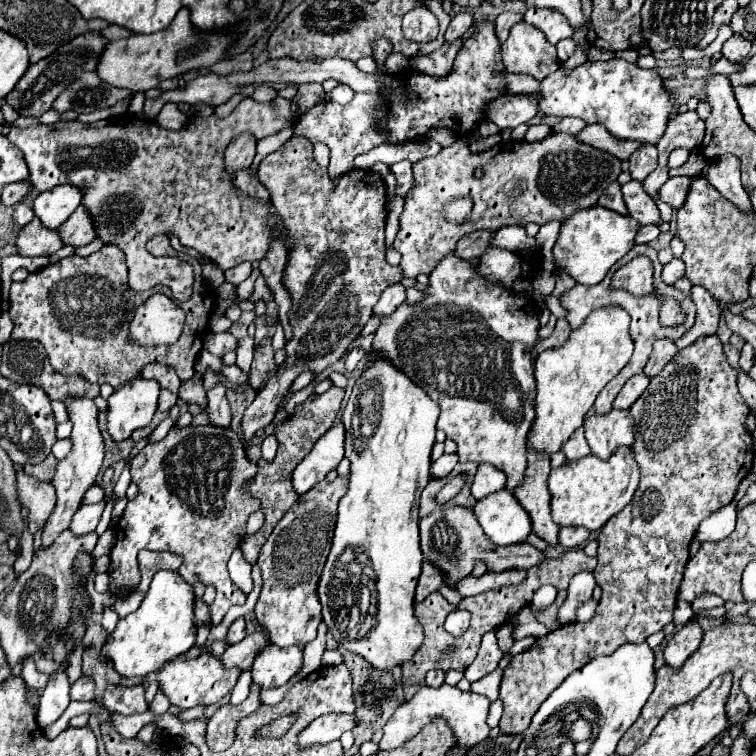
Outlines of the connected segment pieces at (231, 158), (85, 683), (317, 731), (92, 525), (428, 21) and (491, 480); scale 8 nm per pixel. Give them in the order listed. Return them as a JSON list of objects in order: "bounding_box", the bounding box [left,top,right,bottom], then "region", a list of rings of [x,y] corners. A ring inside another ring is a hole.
[{"bounding_box":[226,132,256,174],"region":[[[242,132],[240,136],[236,136],[230,146],[226,148],[226,170],[230,174],[234,174],[238,168],[248,168],[248,164],[252,164],[254,154],[256,154],[256,138],[248,132]]]},{"bounding_box":[70,678,92,700],"region":[[[80,678],[72,684],[72,690],[70,690],[70,698],[72,700],[92,700],[92,680],[88,678]]]},{"bounding_box":[298,714,358,746],"region":[[[326,714],[310,722],[306,730],[300,732],[298,742],[300,746],[310,746],[310,744],[324,744],[340,738],[344,732],[354,730],[358,726],[356,714]]]},{"bounding_box":[70,502,106,536],"region":[[[98,502],[98,504],[92,504],[92,506],[80,506],[76,516],[72,516],[70,532],[74,536],[86,536],[86,534],[94,532],[98,522],[100,522],[104,506],[106,506],[104,502]]]},{"bounding_box":[404,8,438,42],"region":[[[416,8],[404,16],[404,36],[414,42],[430,42],[438,34],[438,20],[428,8]]]},{"bounding_box":[470,464,504,500],"region":[[[480,464],[474,478],[472,478],[472,484],[470,484],[470,494],[480,500],[500,488],[504,488],[504,472],[500,472],[496,466],[492,464]]]}]

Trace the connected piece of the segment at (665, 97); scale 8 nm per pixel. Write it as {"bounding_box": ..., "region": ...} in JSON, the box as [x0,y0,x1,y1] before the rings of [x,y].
{"bounding_box":[504,58,674,144],"region":[[[618,58],[608,62],[586,62],[574,72],[564,70],[561,65],[542,82],[512,72],[506,72],[504,78],[510,94],[536,96],[542,114],[560,118],[576,116],[588,124],[602,124],[616,138],[646,140],[648,144],[656,144],[664,134],[674,104],[674,98],[662,88],[662,78],[654,70],[644,70]]]}

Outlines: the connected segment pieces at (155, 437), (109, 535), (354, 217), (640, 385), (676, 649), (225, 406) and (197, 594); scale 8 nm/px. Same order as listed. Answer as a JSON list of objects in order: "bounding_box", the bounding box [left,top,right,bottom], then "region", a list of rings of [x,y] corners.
[{"bounding_box":[148,417,177,443],"region":[[[167,417],[165,420],[163,420],[158,427],[150,434],[148,437],[148,441],[150,443],[159,442],[162,440],[170,431],[170,429],[174,426],[174,424],[177,422],[177,419],[172,419],[170,417]]]},{"bounding_box":[92,529,115,558],"region":[[[107,529],[107,531],[99,536],[97,544],[92,552],[94,558],[102,555],[109,555],[115,542],[115,531],[113,529]]]},{"bounding_box":[242,136,402,444],"region":[[[292,136],[283,146],[280,146],[274,154],[268,154],[260,166],[258,166],[258,178],[270,192],[270,200],[280,212],[286,230],[290,232],[290,240],[296,242],[294,250],[290,252],[290,260],[284,272],[286,288],[292,296],[292,310],[290,310],[290,324],[294,328],[292,340],[286,344],[288,358],[278,368],[278,374],[268,380],[266,388],[258,392],[256,400],[246,408],[242,418],[242,440],[244,444],[250,444],[254,438],[254,432],[260,428],[266,428],[276,412],[278,404],[288,392],[290,384],[296,380],[296,376],[304,370],[312,370],[316,374],[322,374],[328,370],[334,362],[338,362],[346,352],[352,340],[358,338],[362,326],[370,320],[374,304],[380,300],[384,288],[398,284],[402,280],[402,268],[390,266],[384,258],[386,246],[384,246],[384,226],[386,226],[386,186],[380,174],[366,172],[354,168],[352,172],[340,176],[336,188],[334,182],[328,178],[328,172],[322,170],[313,159],[312,143],[301,136]]]},{"bounding_box":[612,374,650,410],"region":[[[638,374],[638,376],[634,376],[632,380],[628,380],[628,384],[620,390],[618,398],[614,400],[614,406],[612,406],[612,408],[628,410],[628,408],[642,396],[642,392],[646,390],[648,382],[650,382],[650,380],[648,380],[644,374]]]},{"bounding_box":[664,620,702,668],"region":[[[690,620],[686,626],[682,626],[666,644],[664,660],[672,668],[680,668],[684,660],[700,646],[702,642],[702,628],[696,620]]]},{"bounding_box":[206,384,232,428],"region":[[[222,384],[208,390],[208,408],[206,408],[208,424],[216,424],[218,428],[230,428],[230,422],[232,422],[230,404],[228,404],[224,392],[226,392],[226,388]]]},{"bounding_box":[194,584,212,628],"region":[[[196,584],[196,588],[194,588],[194,622],[196,622],[196,628],[200,628],[204,624],[212,624],[208,604],[204,604],[204,600],[202,600],[204,590],[206,588],[202,584]]]}]

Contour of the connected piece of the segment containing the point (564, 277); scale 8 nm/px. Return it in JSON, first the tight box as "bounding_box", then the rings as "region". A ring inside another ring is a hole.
{"bounding_box":[554,272,576,298],"region":[[[558,272],[558,276],[556,276],[556,288],[554,288],[554,296],[556,298],[560,298],[564,292],[568,292],[570,288],[574,288],[576,286],[576,280],[574,278],[570,278],[568,274],[564,274],[564,272]]]}

